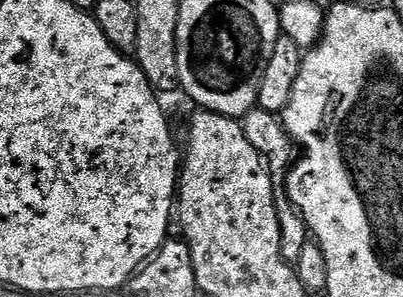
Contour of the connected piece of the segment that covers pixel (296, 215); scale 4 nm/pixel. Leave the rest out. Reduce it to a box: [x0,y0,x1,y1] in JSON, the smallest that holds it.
[241,106,312,265]

